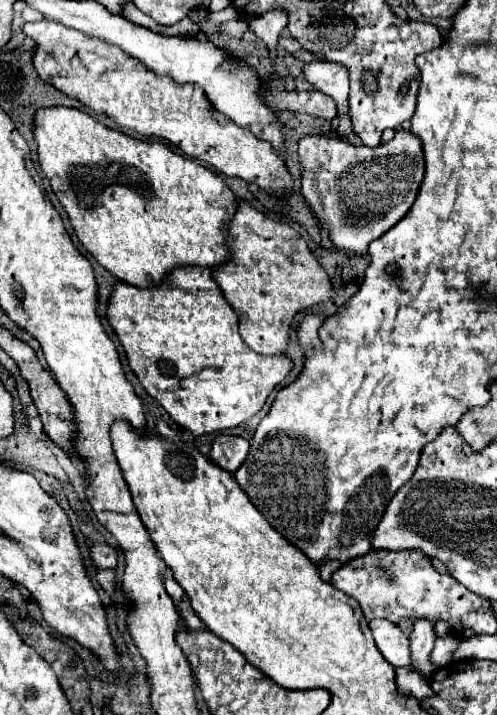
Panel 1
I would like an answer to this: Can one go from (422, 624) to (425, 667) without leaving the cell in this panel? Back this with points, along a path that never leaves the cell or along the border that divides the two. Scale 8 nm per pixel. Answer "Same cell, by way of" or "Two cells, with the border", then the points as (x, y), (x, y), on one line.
Same cell, by way of (418, 655)

